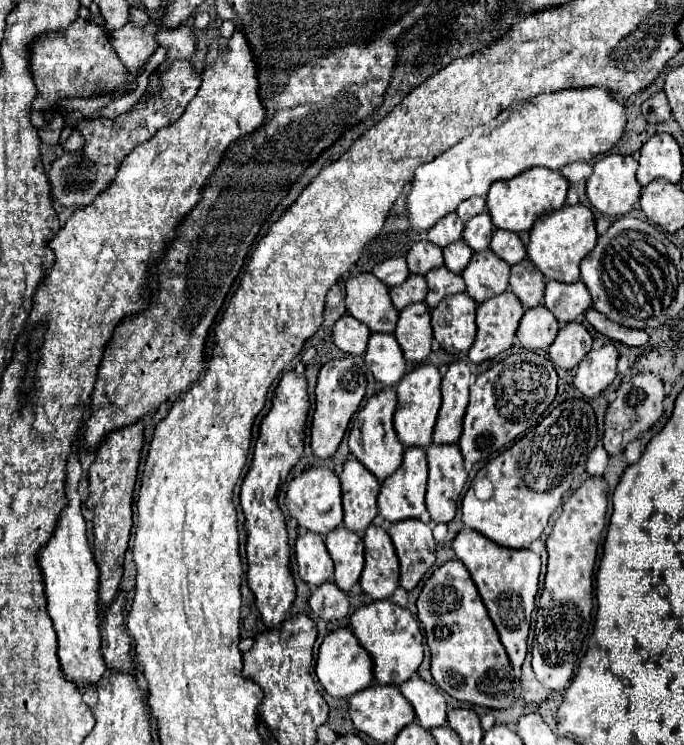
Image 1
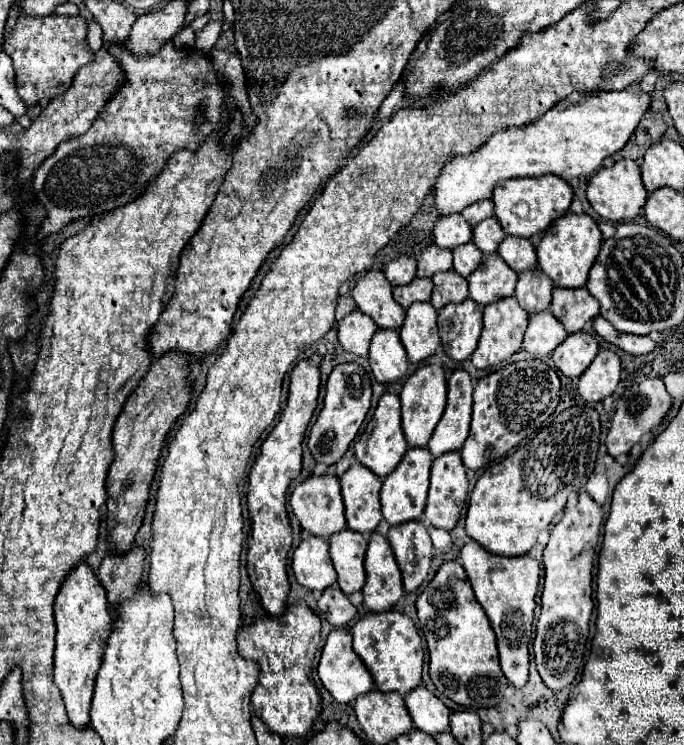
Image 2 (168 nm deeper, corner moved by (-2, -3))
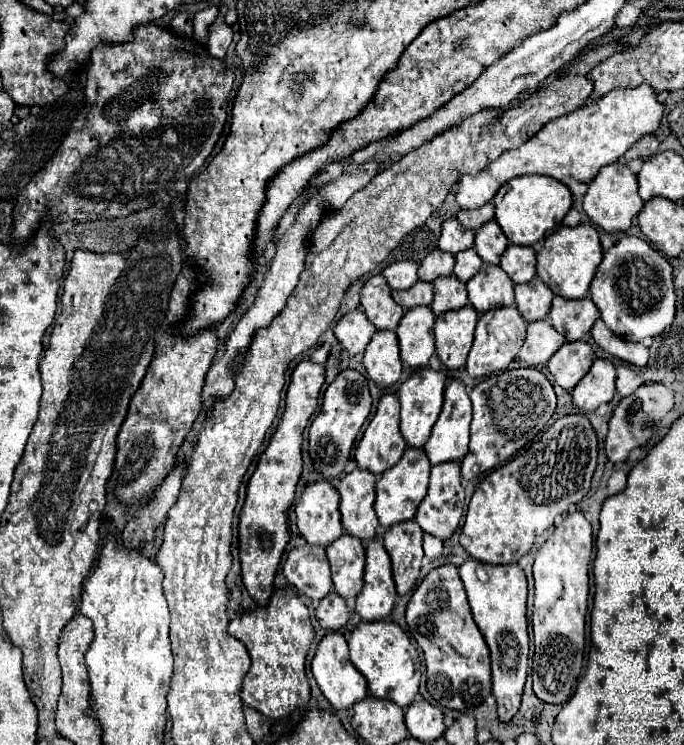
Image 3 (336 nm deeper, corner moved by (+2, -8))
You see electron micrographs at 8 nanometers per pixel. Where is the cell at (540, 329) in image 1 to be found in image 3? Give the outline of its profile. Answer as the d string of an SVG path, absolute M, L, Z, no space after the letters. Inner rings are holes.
M550 321L528 323L526 341L518 353L518 359L528 367L542 367L550 357L566 343L566 339L552 327Z

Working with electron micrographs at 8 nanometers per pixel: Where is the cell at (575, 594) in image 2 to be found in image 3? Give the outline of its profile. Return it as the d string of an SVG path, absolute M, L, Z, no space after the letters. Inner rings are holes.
M574 511L538 549L534 561L534 657L532 687L540 701L562 705L572 695L584 663L584 627L590 593L590 557L594 549L592 525L582 511Z

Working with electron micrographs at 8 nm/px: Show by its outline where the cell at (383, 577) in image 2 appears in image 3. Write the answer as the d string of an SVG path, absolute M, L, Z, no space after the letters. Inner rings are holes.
M372 539L366 547L364 589L356 597L356 613L362 621L386 619L394 607L396 585L392 579L390 557L384 545Z

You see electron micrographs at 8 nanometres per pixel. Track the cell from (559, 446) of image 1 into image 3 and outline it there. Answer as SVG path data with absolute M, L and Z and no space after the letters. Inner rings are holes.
M566 415L558 419L538 443L494 469L476 487L460 531L460 545L482 563L516 563L530 551L536 537L554 525L558 515L576 507L590 491L596 459L598 439L588 417Z

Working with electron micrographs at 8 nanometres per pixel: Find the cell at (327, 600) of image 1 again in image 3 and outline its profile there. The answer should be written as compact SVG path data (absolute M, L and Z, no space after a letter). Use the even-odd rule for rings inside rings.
M334 591L328 597L324 597L316 609L316 619L320 627L328 631L338 631L340 627L344 627L348 623L348 617L350 617L350 611L344 599Z

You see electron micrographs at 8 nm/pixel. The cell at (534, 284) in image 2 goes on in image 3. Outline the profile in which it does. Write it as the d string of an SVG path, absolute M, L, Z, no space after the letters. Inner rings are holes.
M538 277L528 283L516 285L516 307L528 323L546 319L552 299L554 293Z

